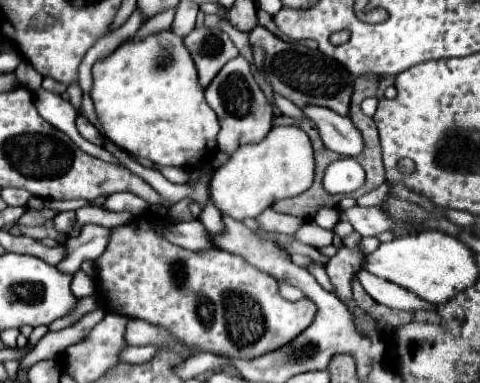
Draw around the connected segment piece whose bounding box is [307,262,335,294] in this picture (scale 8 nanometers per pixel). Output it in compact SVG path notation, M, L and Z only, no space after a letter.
M314 262L310 264L307 270L316 278L317 282L327 291L335 294L334 287L332 286L330 279L326 273L325 266Z

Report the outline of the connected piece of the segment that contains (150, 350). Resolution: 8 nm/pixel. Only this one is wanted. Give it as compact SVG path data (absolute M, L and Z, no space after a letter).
M124 346L120 352L120 360L130 364L140 364L154 358L154 354L156 354L154 346Z

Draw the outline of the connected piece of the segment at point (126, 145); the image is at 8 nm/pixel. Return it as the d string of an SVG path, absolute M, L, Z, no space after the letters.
M172 28L146 36L142 40L128 38L108 56L100 58L92 68L92 90L90 98L94 102L96 118L104 130L106 138L110 138L118 148L126 152L148 158L158 166L180 166L192 168L198 166L204 156L216 150L218 142L218 118L214 110L204 100L204 90L200 86L196 64L184 46L184 38L174 34Z

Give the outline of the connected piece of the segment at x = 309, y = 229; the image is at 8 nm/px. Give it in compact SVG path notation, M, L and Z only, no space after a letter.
M306 222L306 224L294 234L294 238L302 244L320 248L320 246L329 246L333 243L334 232L320 228L316 222Z

